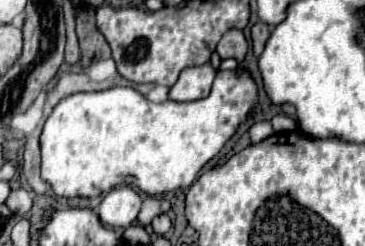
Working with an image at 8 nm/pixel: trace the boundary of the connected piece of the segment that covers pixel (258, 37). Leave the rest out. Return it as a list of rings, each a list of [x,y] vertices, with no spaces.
[[[258,22],[256,26],[252,26],[252,50],[254,50],[256,56],[262,54],[264,46],[266,46],[266,42],[270,38],[270,32],[272,32],[270,26],[264,24],[264,22]]]

